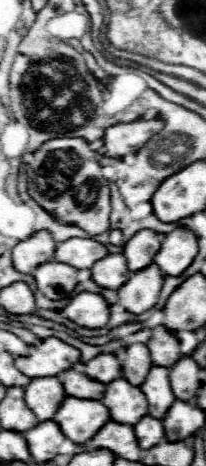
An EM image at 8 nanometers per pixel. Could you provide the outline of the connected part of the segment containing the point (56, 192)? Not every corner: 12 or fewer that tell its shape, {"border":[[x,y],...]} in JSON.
{"border":[[82,138],[28,156],[28,194],[62,224],[110,230],[110,188]]}

